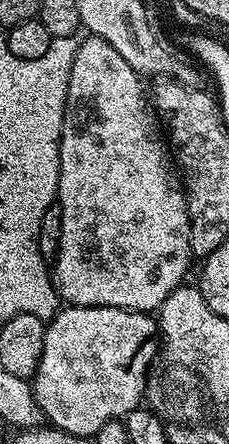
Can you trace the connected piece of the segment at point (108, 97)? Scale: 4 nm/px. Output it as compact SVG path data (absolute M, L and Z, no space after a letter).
M94 34L81 38L78 53L74 53L74 65L70 69L70 81L66 89L66 105L64 120L60 134L60 189L58 206L62 213L62 229L60 230L60 248L54 260L54 282L61 300L77 307L121 307L127 311L155 312L166 301L166 297L174 288L185 282L184 274L188 266L194 262L190 245L190 217L188 216L188 197L182 186L182 180L174 166L170 148L162 134L158 116L150 106L149 96L144 95L144 87L140 84L137 68L118 54L118 49L106 40Z

